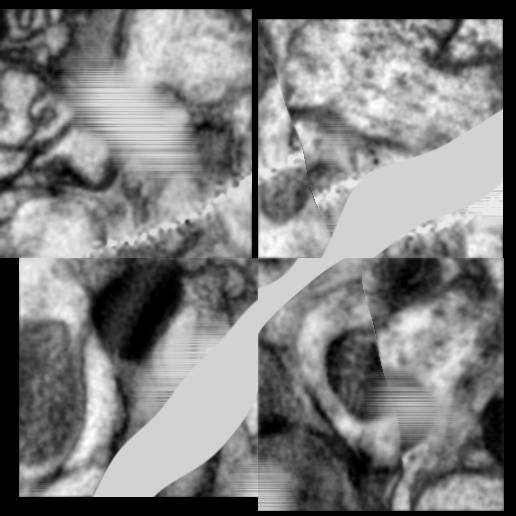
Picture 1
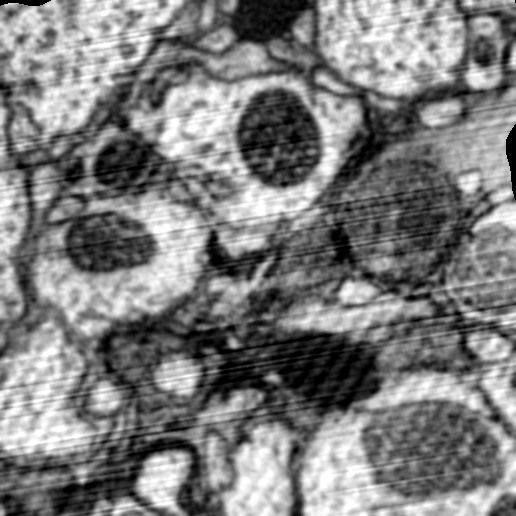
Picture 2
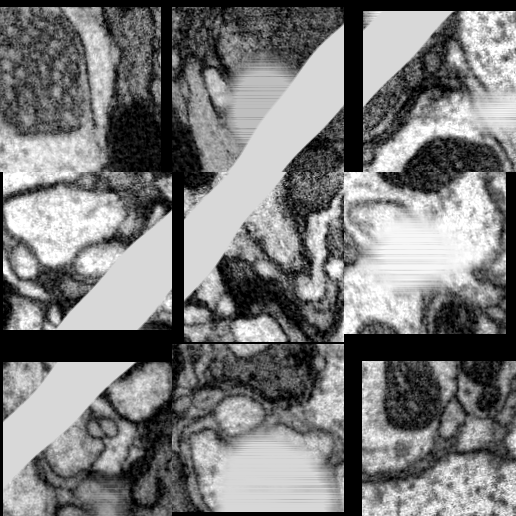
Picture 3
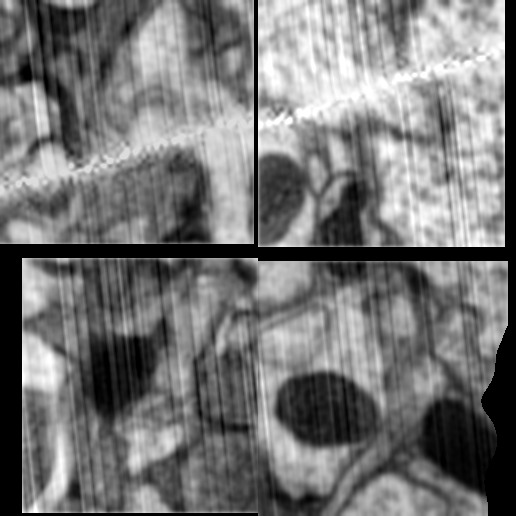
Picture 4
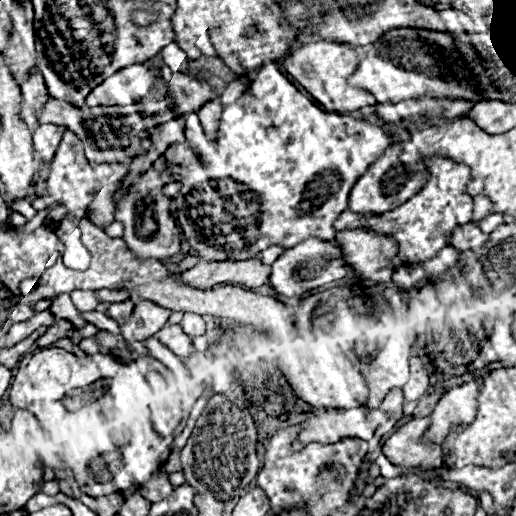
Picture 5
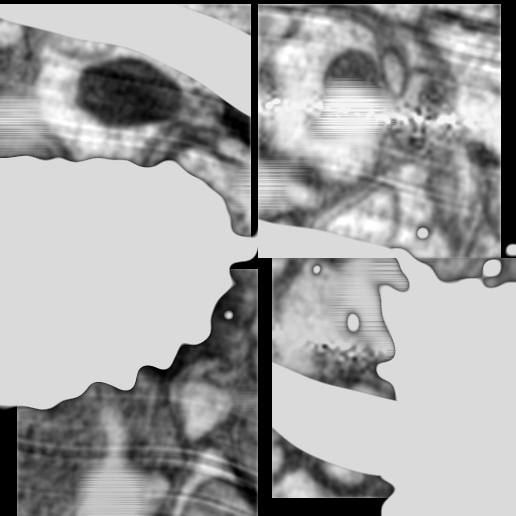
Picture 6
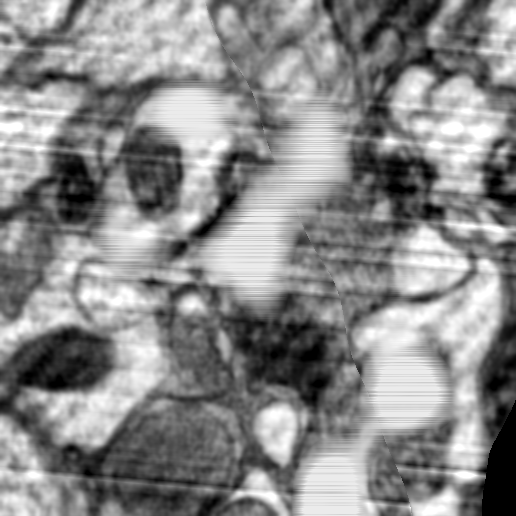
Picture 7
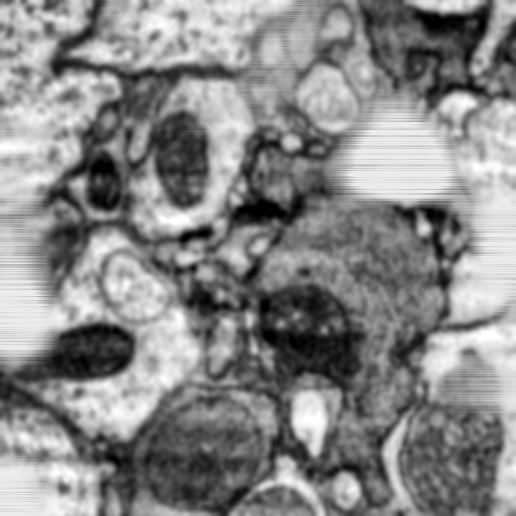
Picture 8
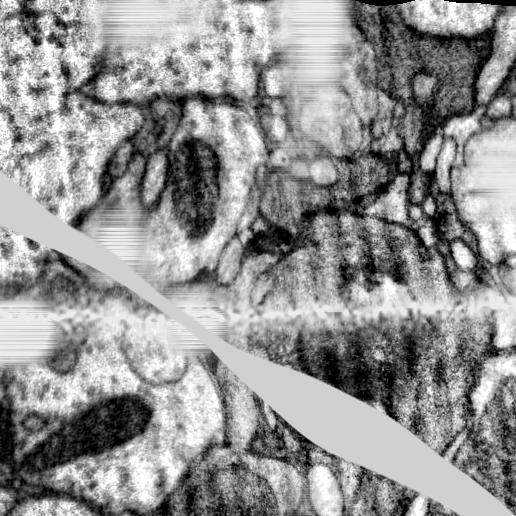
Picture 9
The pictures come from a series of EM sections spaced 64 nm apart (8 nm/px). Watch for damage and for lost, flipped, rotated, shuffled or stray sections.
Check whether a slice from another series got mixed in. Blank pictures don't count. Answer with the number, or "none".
5

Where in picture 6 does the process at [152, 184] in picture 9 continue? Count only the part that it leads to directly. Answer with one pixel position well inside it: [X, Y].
[393, 69]

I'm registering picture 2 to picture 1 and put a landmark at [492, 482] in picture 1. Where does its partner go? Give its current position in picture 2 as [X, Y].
[320, 16]

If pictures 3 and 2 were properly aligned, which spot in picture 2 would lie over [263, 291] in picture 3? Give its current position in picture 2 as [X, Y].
[218, 355]

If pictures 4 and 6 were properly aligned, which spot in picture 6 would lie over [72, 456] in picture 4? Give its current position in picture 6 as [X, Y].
[129, 434]

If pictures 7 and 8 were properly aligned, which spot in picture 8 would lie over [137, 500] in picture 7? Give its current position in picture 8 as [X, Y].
[167, 490]

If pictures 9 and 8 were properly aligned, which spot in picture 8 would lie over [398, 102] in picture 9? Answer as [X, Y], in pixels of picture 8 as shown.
[395, 76]

